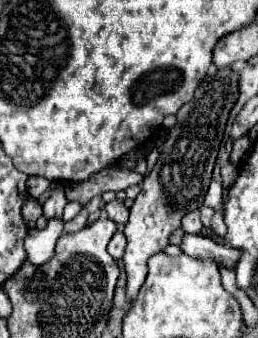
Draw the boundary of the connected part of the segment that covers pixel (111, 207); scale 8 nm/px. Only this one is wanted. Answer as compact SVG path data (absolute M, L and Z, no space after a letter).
M115 199L115 201L109 201L105 205L105 217L109 217L115 223L123 223L125 225L127 219L129 219L129 209L123 205L123 201Z

